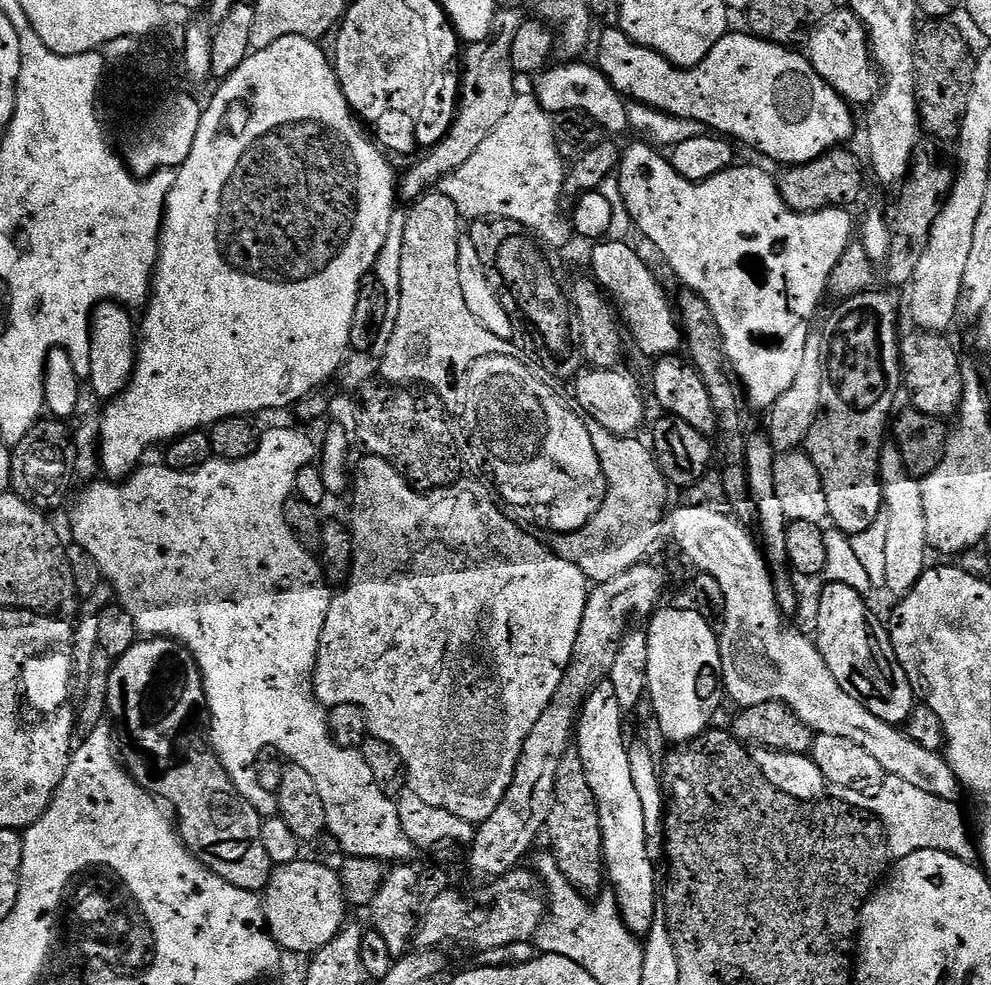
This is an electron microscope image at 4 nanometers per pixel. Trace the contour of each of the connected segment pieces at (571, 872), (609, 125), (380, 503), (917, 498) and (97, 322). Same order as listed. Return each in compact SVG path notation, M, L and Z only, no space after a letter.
M569 747L562 760L558 762L558 772L554 774L552 805L548 811L548 844L551 856L556 859L558 870L578 891L593 894L606 880L604 866L604 847L602 846L602 830L596 819L596 803L586 782L586 772L582 766L580 750Z
M553 63L535 77L534 95L544 111L549 114L556 114L563 108L581 108L585 112L581 112L585 117L595 120L601 128L609 133L618 131L620 120L622 124L622 118L628 115L628 105L625 97L621 96L620 91L606 79L595 63L564 63L568 64Z
M367 454L361 455L361 457L360 465L356 468L356 476L354 472L354 479L350 484L350 493L352 492L352 520L350 519L350 527L352 530L352 541L354 542L352 574L348 577L347 584L343 585L337 591L340 593L337 596L335 593L331 597L331 604L326 614L324 629L320 635L320 645L318 646L318 654L316 655L316 668L312 671L312 691L317 701L325 709L329 710L339 704L349 704L361 709L367 720L367 731L371 735L377 736L382 742L394 746L394 750L398 750L398 754L404 763L407 787L414 794L418 794L418 798L422 798L422 802L426 802L426 806L450 810L450 814L458 814L458 818L479 822L488 818L498 806L500 799L504 797L514 776L518 758L522 754L522 746L526 742L526 734L530 734L530 730L534 730L534 722L538 722L538 718L542 718L542 710L546 710L546 706L550 706L550 702L554 698L554 690L558 690L558 686L562 682L564 672L568 668L568 663L572 657L574 642L578 642L578 626L582 626L582 614L586 610L590 582L582 574L582 570L578 570L578 566L574 566L574 562L566 562L566 558L562 558L558 553L545 548L543 542L535 540L529 532L524 531L523 528L518 527L508 516L505 516L503 511L498 507L494 496L494 501L492 501L491 494L478 481L461 478L455 484L450 484L446 488L433 488L423 492L409 484L408 479L390 462Z
M886 446L880 452L880 483L884 490L883 511L889 520L884 588L896 592L897 597L902 597L916 585L929 563L930 541L926 530L926 506L922 502L920 480L908 471L899 447Z
M105 302L97 304L92 310L90 327L90 366L86 370L86 380L92 383L92 392L101 402L116 399L124 387L131 382L132 372L136 369L136 354L138 351L138 324L132 321L133 313L125 308L123 304Z

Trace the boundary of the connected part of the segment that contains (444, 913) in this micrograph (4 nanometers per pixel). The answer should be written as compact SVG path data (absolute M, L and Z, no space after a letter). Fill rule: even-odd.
M526 868L512 869L505 876L499 876L496 880L487 881L477 892L472 892L469 896L463 896L460 892L452 892L453 890L445 890L442 894L438 894L438 898L427 901L426 908L428 913L423 913L422 919L418 924L418 931L414 936L414 944L420 950L440 950L445 946L443 944L461 944L464 948L477 948L477 953L483 954L486 951L492 951L495 947L509 946L511 943L522 943L531 941L536 935L536 931L540 928L540 923L546 919L546 893L542 887L542 881L535 871Z

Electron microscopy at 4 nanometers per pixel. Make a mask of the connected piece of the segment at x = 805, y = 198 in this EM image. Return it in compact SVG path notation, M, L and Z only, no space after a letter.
M841 146L831 148L825 156L811 160L805 164L793 164L785 167L781 176L778 176L780 193L788 206L795 212L821 212L827 208L848 208L864 192L864 168L860 160L851 152L851 147Z

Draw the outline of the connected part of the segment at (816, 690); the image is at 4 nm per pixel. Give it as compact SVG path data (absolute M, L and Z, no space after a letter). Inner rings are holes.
M681 506L681 508L676 508L676 509L674 509L674 508L675 508L675 507L673 507L673 508L672 508L672 509L671 509L671 511L669 511L669 512L668 512L668 513L667 513L667 516L666 516L666 532L667 532L667 535L668 535L668 532L669 532L669 534L670 534L670 535L672 535L672 540L673 540L673 542L674 542L674 543L676 543L676 544L677 544L677 546L678 546L678 547L680 547L680 552L681 552L681 554L682 554L682 555L684 555L684 556L685 556L685 558L686 558L686 559L688 559L688 560L689 560L689 562L690 562L690 563L692 563L692 564L693 564L693 566L694 566L694 567L693 567L693 569L695 569L695 571L696 571L696 572L705 572L705 573L706 573L706 574L710 574L710 575L711 575L711 576L712 576L712 577L713 577L713 578L714 578L714 579L715 579L715 580L717 580L717 581L718 581L718 586L722 586L722 595L724 595L724 597L726 597L726 610L725 610L725 611L724 611L724 618L723 618L723 621L722 621L722 623L721 623L721 624L720 624L720 625L719 625L719 628L718 628L718 635L719 635L719 638L720 638L720 666L719 666L719 669L718 669L718 675L719 675L719 677L720 677L720 679L721 679L721 681L722 681L722 688L723 688L723 691L724 691L724 692L725 692L725 693L726 693L726 696L727 696L727 692L726 692L726 691L728 691L728 696L729 696L729 698L730 698L730 699L732 699L732 700L733 700L733 702L734 702L734 703L736 703L736 706L739 706L739 707L740 707L740 708L749 708L749 707L750 707L750 706L762 706L762 702L782 702L782 703L783 703L783 704L784 704L784 705L785 705L785 706L787 706L787 708L789 708L789 709L790 709L790 710L794 710L794 714L795 714L795 715L796 715L796 717L798 717L798 718L799 718L799 719L800 719L800 721L802 721L802 723L804 723L804 725L805 725L805 726L806 726L806 727L807 727L807 728L811 728L811 729L812 729L812 731L813 731L813 733L816 733L816 734L834 734L834 738L850 738L850 742L858 742L858 746L862 746L862 750L867 750L867 751L868 751L868 753L869 753L869 754L870 754L870 755L871 755L871 756L873 756L873 758L874 758L874 759L875 759L875 760L877 760L877 762L879 762L879 764L880 764L880 765L882 765L882 770L883 770L883 771L884 771L884 772L885 772L885 774L887 774L887 775L888 775L888 776L893 776L893 777L894 777L894 778L902 778L902 782L910 782L910 786L918 786L918 790L926 790L926 794L934 794L934 795L935 795L935 796L937 796L937 797L938 797L938 798L942 798L942 799L943 799L943 800L950 800L950 801L955 801L955 800L956 800L956 799L957 799L957 797L956 797L956 795L957 795L957 796L958 796L958 797L959 797L959 796L960 796L960 795L961 795L961 792L962 792L962 789L961 789L961 787L960 787L960 784L959 784L959 783L958 783L958 781L956 781L956 775L954 775L954 773L953 773L953 772L952 772L952 771L951 771L951 770L950 770L950 766L949 766L949 765L948 765L948 761L947 761L947 760L945 760L945 759L944 759L944 757L943 757L943 755L941 755L941 753L940 753L940 752L935 752L935 751L934 751L934 750L926 750L926 749L924 749L924 748L923 748L923 747L922 747L922 746L921 746L921 745L920 745L920 744L919 744L919 743L918 743L918 742L914 742L914 741L913 741L913 740L912 740L912 739L911 739L911 738L909 738L909 737L908 737L908 734L907 734L907 731L904 731L904 730L901 730L901 729L900 729L900 728L899 728L899 727L897 727L897 725L895 725L895 724L887 724L887 723L886 723L886 722L882 722L882 718L874 718L874 714L870 714L870 710L866 710L866 706L862 706L862 702L858 702L858 701L857 701L857 700L855 700L855 699L854 699L854 698L850 698L850 694L846 694L846 690L842 690L842 686L838 686L838 682L837 682L837 681L836 681L836 679L835 679L835 678L834 678L834 674L830 674L830 666L826 666L826 662L825 662L825 661L824 661L824 659L823 659L823 658L822 658L822 654L821 654L821 653L820 653L820 649L819 649L819 648L817 648L817 647L816 647L816 645L815 645L815 643L813 643L813 641L812 641L812 640L811 640L811 639L808 639L808 638L807 638L807 637L805 637L805 636L804 636L804 635L803 635L803 633L801 633L801 632L799 632L799 630L798 630L798 629L797 629L797 628L795 628L795 627L794 627L794 626L793 626L793 625L792 625L792 624L791 624L791 623L789 623L789 621L788 621L788 624L787 624L787 622L786 622L786 621L784 621L784 620L787 620L787 619L786 619L786 616L785 616L785 613L783 613L783 612L781 612L781 610L780 610L780 607L778 607L778 605L776 605L776 590L775 590L775 585L774 585L774 578L773 578L773 576L772 576L772 577L771 577L771 576L770 576L770 575L769 575L769 574L768 574L768 572L769 572L769 573L770 573L770 566L769 566L769 564L768 564L768 562L767 562L767 561L766 561L766 557L765 557L765 555L764 555L764 553L763 553L763 551L762 551L762 548L761 548L761 545L760 545L760 544L759 544L759 543L757 543L757 541L756 541L756 540L755 540L755 539L754 539L754 536L753 536L753 540L754 540L754 541L752 541L752 536L751 536L751 534L750 534L750 533L748 533L748 532L751 532L751 531L749 531L749 529L748 529L748 528L747 528L747 527L745 527L745 525L743 525L743 524L741 524L741 523L740 523L740 521L739 521L739 520L737 520L737 519L736 519L736 517L735 517L735 516L733 516L733 515L731 515L731 514L729 514L729 513L728 513L728 512L727 512L727 511L724 511L724 510L721 510L721 509L718 509L718 508L690 508L690 507L687 507L687 506Z

